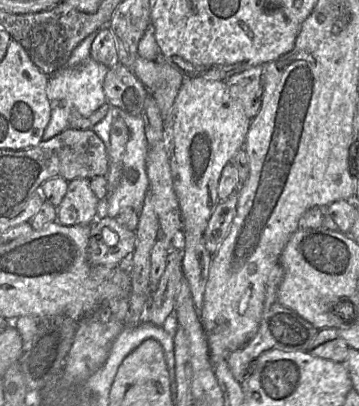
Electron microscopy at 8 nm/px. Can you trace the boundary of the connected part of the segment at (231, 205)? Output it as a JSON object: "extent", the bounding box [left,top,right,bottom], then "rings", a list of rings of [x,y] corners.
{"extent":[204,190,238,255],"rings":[[[238,190],[225,201],[219,202],[211,215],[204,231],[204,244],[208,252],[214,255],[227,237],[237,212]]]}

